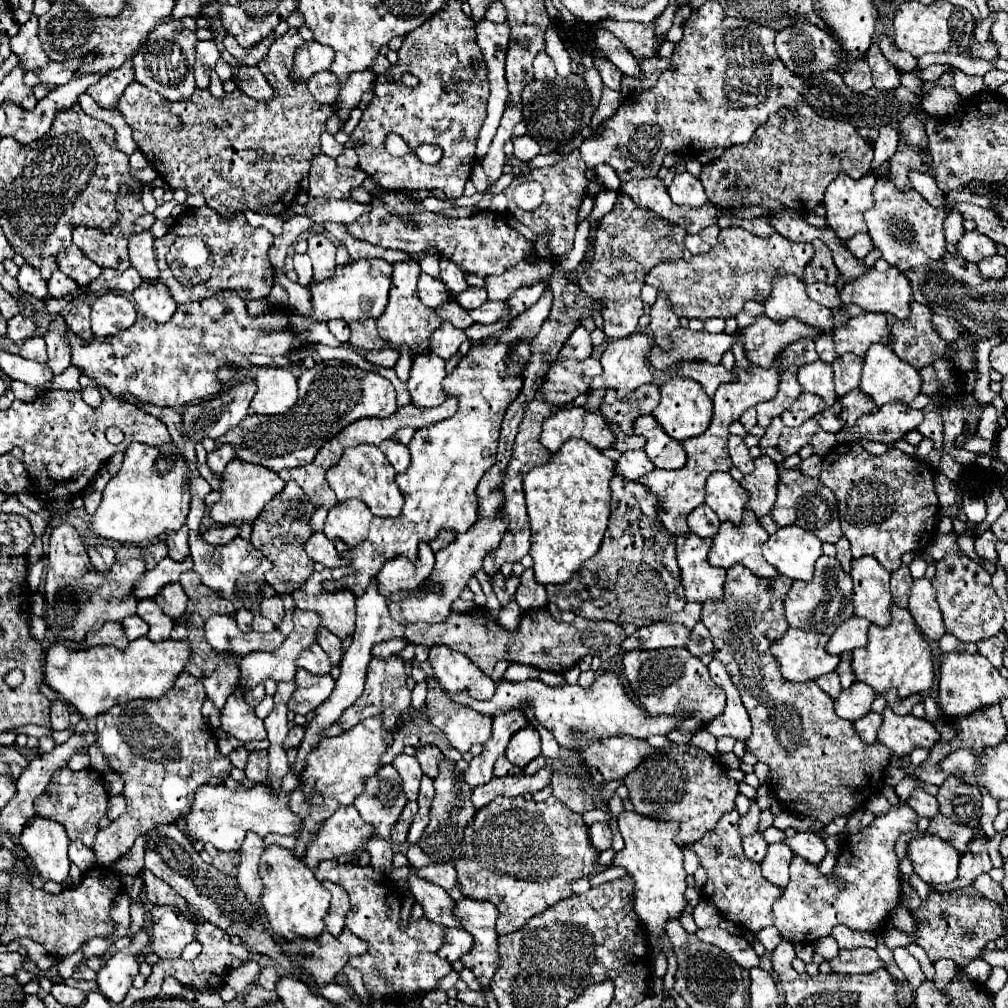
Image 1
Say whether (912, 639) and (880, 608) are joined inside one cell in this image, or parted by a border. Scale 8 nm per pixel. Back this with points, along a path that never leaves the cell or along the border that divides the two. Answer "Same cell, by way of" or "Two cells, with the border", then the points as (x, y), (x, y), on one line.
Two cells, with the border (871, 625), (881, 626), (882, 628), (889, 626), (891, 622), (890, 606), (893, 603)

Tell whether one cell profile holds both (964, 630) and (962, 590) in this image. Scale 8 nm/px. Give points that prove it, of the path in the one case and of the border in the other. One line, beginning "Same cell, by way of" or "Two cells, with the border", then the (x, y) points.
Same cell, by way of (979, 602)

